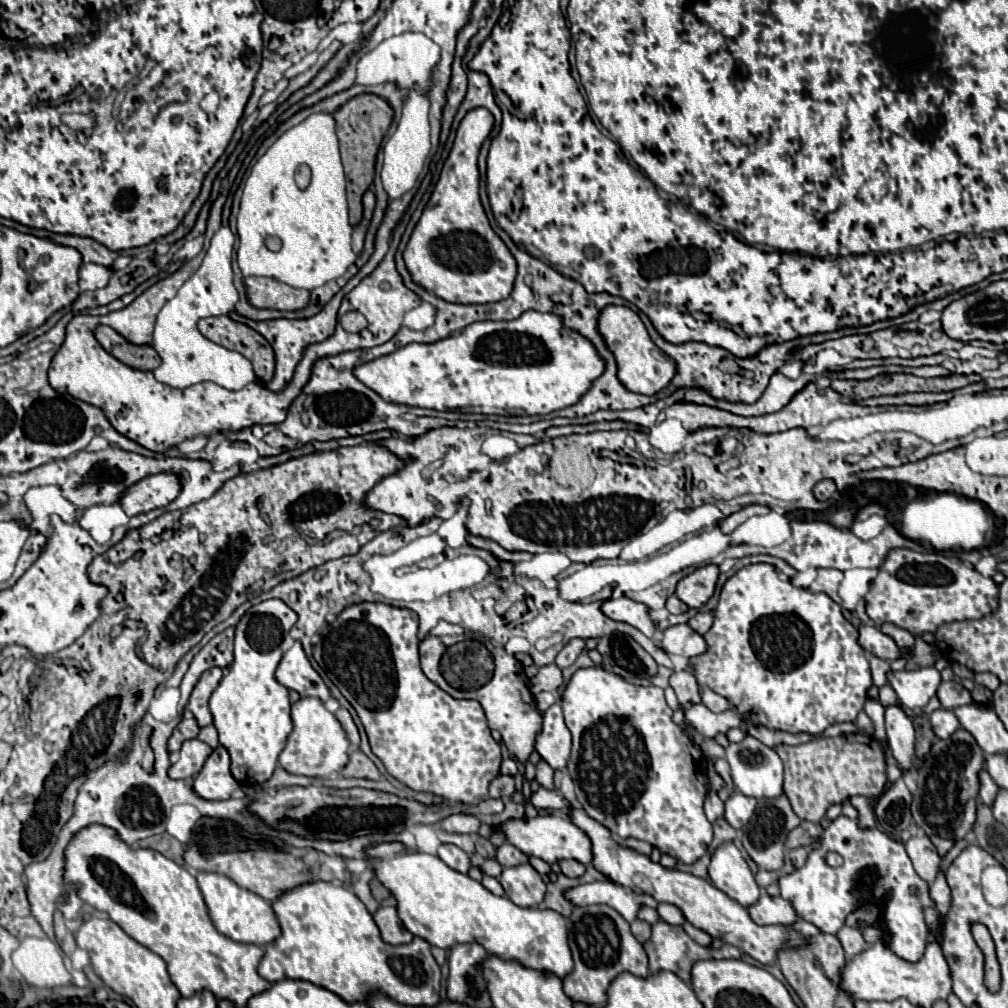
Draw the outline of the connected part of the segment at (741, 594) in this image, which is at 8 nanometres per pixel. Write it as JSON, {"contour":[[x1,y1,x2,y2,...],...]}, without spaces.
{"contour":[[749,564,745,568,741,568,737,574,733,574,723,590,721,590,721,598,715,610,715,622,711,626,711,630,703,636,707,642,707,652,703,656,695,656,691,658,691,666,695,668,695,678,701,686,709,686,713,692,717,692,719,696,727,698,729,704,749,722,753,724,761,724,769,730,781,730,781,732,791,732,791,734,823,734,827,726,831,724,839,724,839,722,855,722,857,714,863,710,865,704,865,696,867,690,871,688,873,680,871,680,871,670,869,670,869,662,867,662,867,654,865,650,859,646,857,638,859,632,845,620,841,606,837,602,833,602,827,594,815,594,811,590,805,588,797,588,793,586,789,580,781,580,779,572,775,570,775,566,771,564]]}

